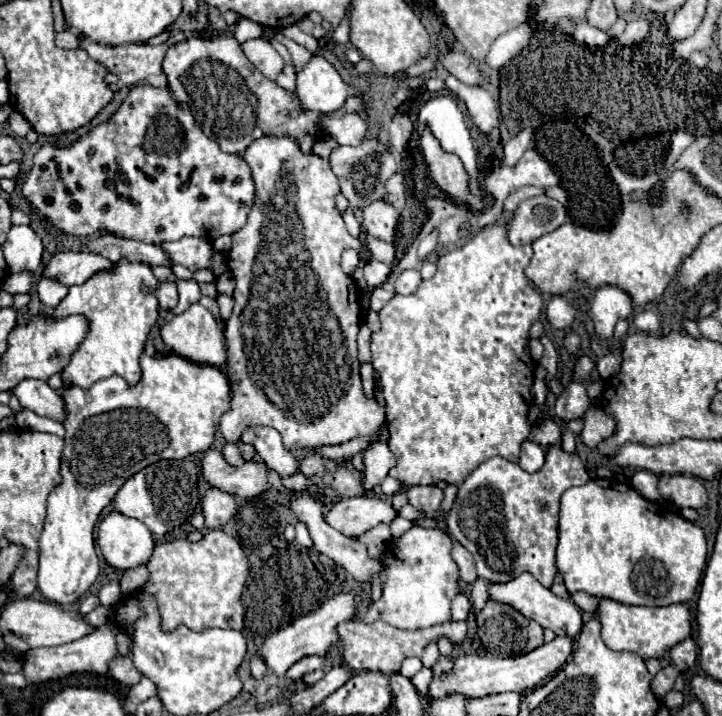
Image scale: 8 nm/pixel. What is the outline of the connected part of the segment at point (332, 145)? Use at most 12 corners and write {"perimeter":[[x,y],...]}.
{"perimeter":[[320,139],[312,153],[328,159],[338,143],[334,139]]}

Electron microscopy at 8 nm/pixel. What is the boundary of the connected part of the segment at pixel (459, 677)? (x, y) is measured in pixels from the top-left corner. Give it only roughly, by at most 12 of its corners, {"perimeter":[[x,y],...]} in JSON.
{"perimeter":[[572,639],[520,657],[460,655],[428,697],[526,691],[552,677]]}

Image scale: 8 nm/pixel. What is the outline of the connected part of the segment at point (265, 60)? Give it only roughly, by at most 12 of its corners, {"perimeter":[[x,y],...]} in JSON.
{"perimeter":[[266,39],[242,43],[254,67],[276,79],[284,67]]}

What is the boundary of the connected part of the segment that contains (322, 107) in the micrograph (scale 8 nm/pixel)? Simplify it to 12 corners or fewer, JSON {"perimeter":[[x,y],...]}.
{"perimeter":[[314,55],[296,73],[306,109],[332,113],[348,85],[330,61]]}

